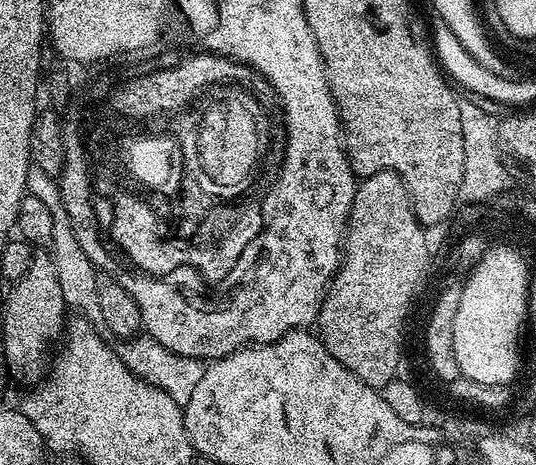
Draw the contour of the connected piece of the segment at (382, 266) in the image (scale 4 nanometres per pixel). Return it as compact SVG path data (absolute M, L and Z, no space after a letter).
M380 172L364 177L358 183L355 202L351 206L349 223L343 237L343 251L337 273L329 282L329 290L315 321L315 332L321 345L355 378L367 386L381 390L397 375L403 352L398 347L401 336L401 318L404 315L406 295L412 291L416 275L425 265L425 245L415 222L417 215L410 207L409 191L394 172Z

